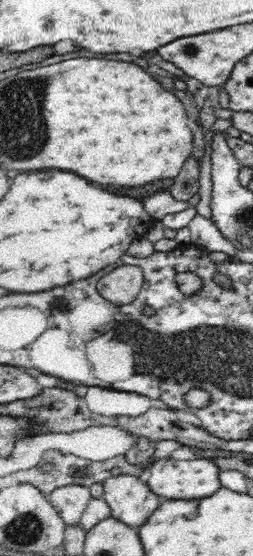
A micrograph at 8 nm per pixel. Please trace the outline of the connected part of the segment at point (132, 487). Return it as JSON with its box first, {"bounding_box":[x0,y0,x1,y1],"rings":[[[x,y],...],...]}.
{"bounding_box":[103,474,165,527],"rings":[[[129,474],[112,476],[103,483],[104,501],[109,503],[112,517],[131,527],[140,527],[165,499],[156,495],[148,483]]]}

